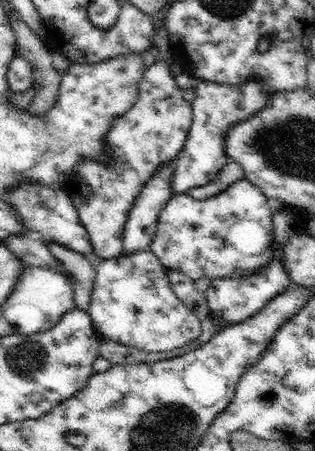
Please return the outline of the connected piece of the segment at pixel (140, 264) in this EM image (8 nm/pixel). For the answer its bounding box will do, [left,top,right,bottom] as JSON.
[86,249,201,353]

